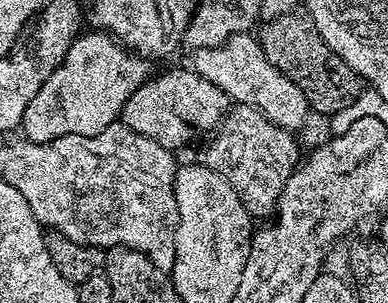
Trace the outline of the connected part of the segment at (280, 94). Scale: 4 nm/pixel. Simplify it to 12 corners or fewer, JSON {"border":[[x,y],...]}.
{"border":[[252,34],[196,48],[191,67],[234,104],[297,133],[299,85]]}

